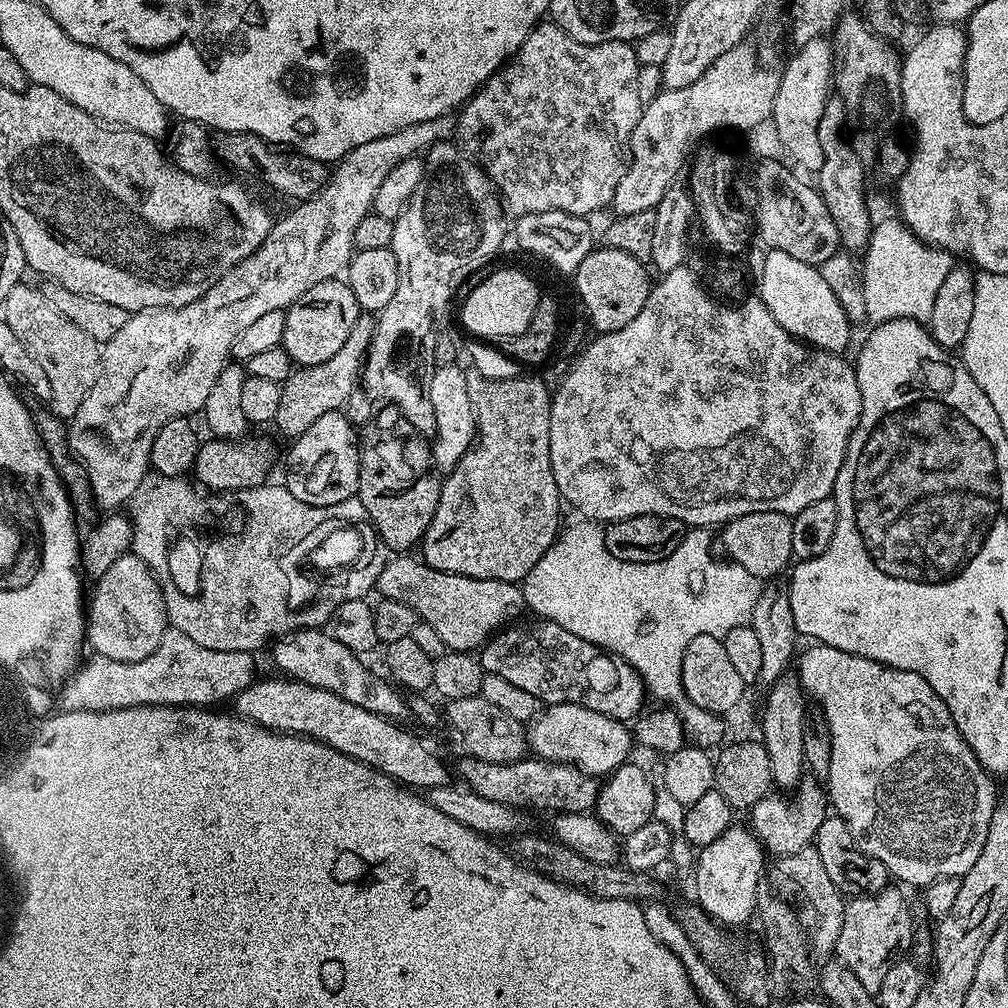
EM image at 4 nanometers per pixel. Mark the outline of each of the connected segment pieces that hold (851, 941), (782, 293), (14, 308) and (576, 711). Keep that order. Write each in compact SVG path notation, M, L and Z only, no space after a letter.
M895 887L853 895L845 903L841 933L837 938L835 955L840 963L852 970L854 978L873 994L879 993L890 966L894 966L912 944L912 912L908 909L907 898L899 892L901 889Z
M782 250L766 251L764 260L765 265L758 279L758 285L760 285L758 298L766 306L766 310L770 310L770 314L774 314L774 322L778 322L778 326L782 326L782 330L786 330L797 340L811 347L821 348L823 352L843 353L845 351L843 348L852 340L854 328L849 323L847 314L843 312L838 298L834 296L834 291L830 290L828 283L822 278L819 267L802 262Z
M21 282L6 294L2 302L2 319L10 330L26 346L30 358L42 366L46 378L50 378L52 398L50 407L57 416L71 418L78 414L78 406L82 406L82 398L90 394L94 382L100 373L101 345L86 330L78 330L62 310L47 296L45 291L39 292L31 288L27 282Z
M550 704L527 725L526 744L541 760L573 764L587 776L604 778L631 757L628 755L634 747L634 739L623 720L607 717L583 704Z

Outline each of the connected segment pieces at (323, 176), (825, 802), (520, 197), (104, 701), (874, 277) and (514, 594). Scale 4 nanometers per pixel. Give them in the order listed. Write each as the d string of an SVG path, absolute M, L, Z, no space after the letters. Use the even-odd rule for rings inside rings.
M214 130L209 133L212 155L219 162L224 161L236 168L250 167L252 162L259 178L274 191L292 199L292 202L308 200L316 195L327 183L330 175L327 165L320 160L306 158L300 153L272 147L267 140L249 132L226 132Z
M812 778L801 779L794 789L796 801L793 804L788 804L787 798L784 797L787 795L769 794L750 809L750 827L773 857L796 854L815 841L818 826L822 826L825 816L830 812L830 801L825 789L821 785L819 788L815 783L819 784Z
M541 22L528 35L526 42L508 61L504 67L498 69L487 82L481 84L480 89L472 96L467 104L459 109L460 121L454 124L454 136L459 147L464 148L473 156L475 163L484 169L485 176L492 181L497 193L502 197L509 213L519 218L531 212L545 212L558 210L566 214L574 214L585 218L591 217L591 212L599 208L607 209L614 198L614 190L618 190L618 182L628 173L628 162L632 155L632 135L634 126L638 126L640 109L638 98L638 70L641 64L636 61L636 49L631 43L622 40L611 40L601 44L583 44L570 38L555 22Z
M171 626L163 632L162 641L154 653L138 662L118 662L117 659L96 653L91 653L89 657L57 693L56 706L59 711L103 712L136 705L208 708L217 705L214 704L216 702L233 699L256 680L256 658L253 653L207 649Z
M899 218L877 219L863 252L860 274L868 320L873 325L891 320L931 321L932 300L938 286L946 282L944 273L954 266L953 253L923 244Z
M396 554L384 563L384 569L378 574L375 591L385 600L402 602L413 608L423 623L434 626L434 631L450 642L451 651L471 653L479 649L505 623L504 619L515 608L525 607L521 589L516 584L501 580L479 580L462 574L450 574L442 570L434 570L423 559L412 557L412 554Z

